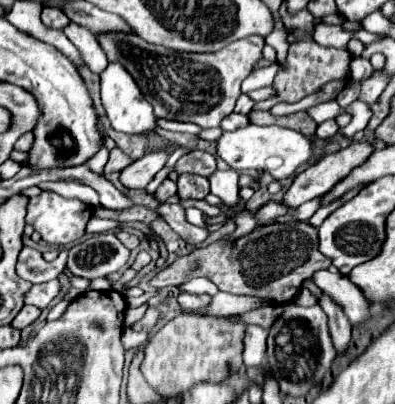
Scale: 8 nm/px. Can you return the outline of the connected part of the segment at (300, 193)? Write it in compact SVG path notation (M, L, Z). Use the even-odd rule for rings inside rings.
M351 142L345 150L321 158L319 162L311 164L307 170L295 176L291 188L283 196L283 204L289 210L295 210L303 202L319 198L321 194L329 192L339 180L343 180L343 176L347 176L351 168L365 162L371 152L373 152L371 144Z

